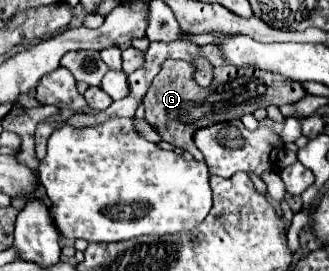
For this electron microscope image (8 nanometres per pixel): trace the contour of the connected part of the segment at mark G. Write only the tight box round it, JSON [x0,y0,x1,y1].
[143,45,305,160]

